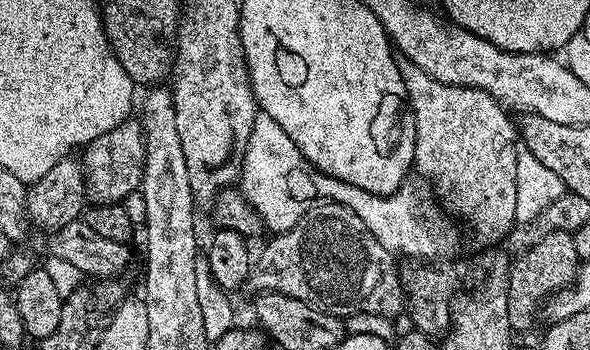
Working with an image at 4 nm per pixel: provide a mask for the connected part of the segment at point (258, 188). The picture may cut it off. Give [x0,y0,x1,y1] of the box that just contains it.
[238,111,408,256]

